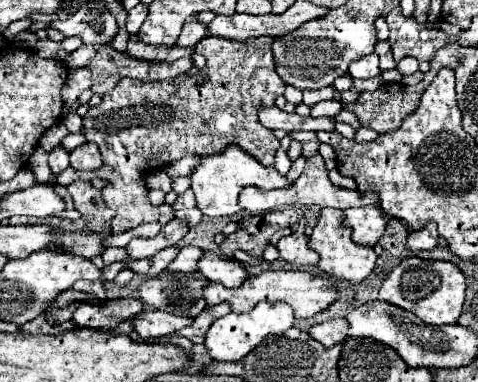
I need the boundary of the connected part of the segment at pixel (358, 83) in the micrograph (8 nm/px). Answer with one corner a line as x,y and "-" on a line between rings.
381,75
371,78
371,79
354,79
353,85
359,92
364,91
375,91
377,90
381,85
383,85
385,82
383,81
383,78

